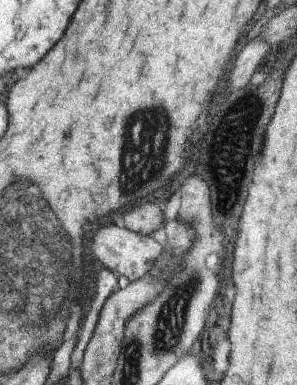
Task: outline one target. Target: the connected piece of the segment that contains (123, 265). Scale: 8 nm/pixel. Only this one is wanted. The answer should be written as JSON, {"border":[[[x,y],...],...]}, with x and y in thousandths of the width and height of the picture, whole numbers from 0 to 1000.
{"border":[[[384,584],[330,595],[316,636],[303,642],[323,681],[337,691],[357,694],[391,717],[418,714],[438,732],[471,725],[515,691],[515,678],[542,655],[542,647],[539,636],[505,613],[481,613],[424,592],[384,590]]]}

